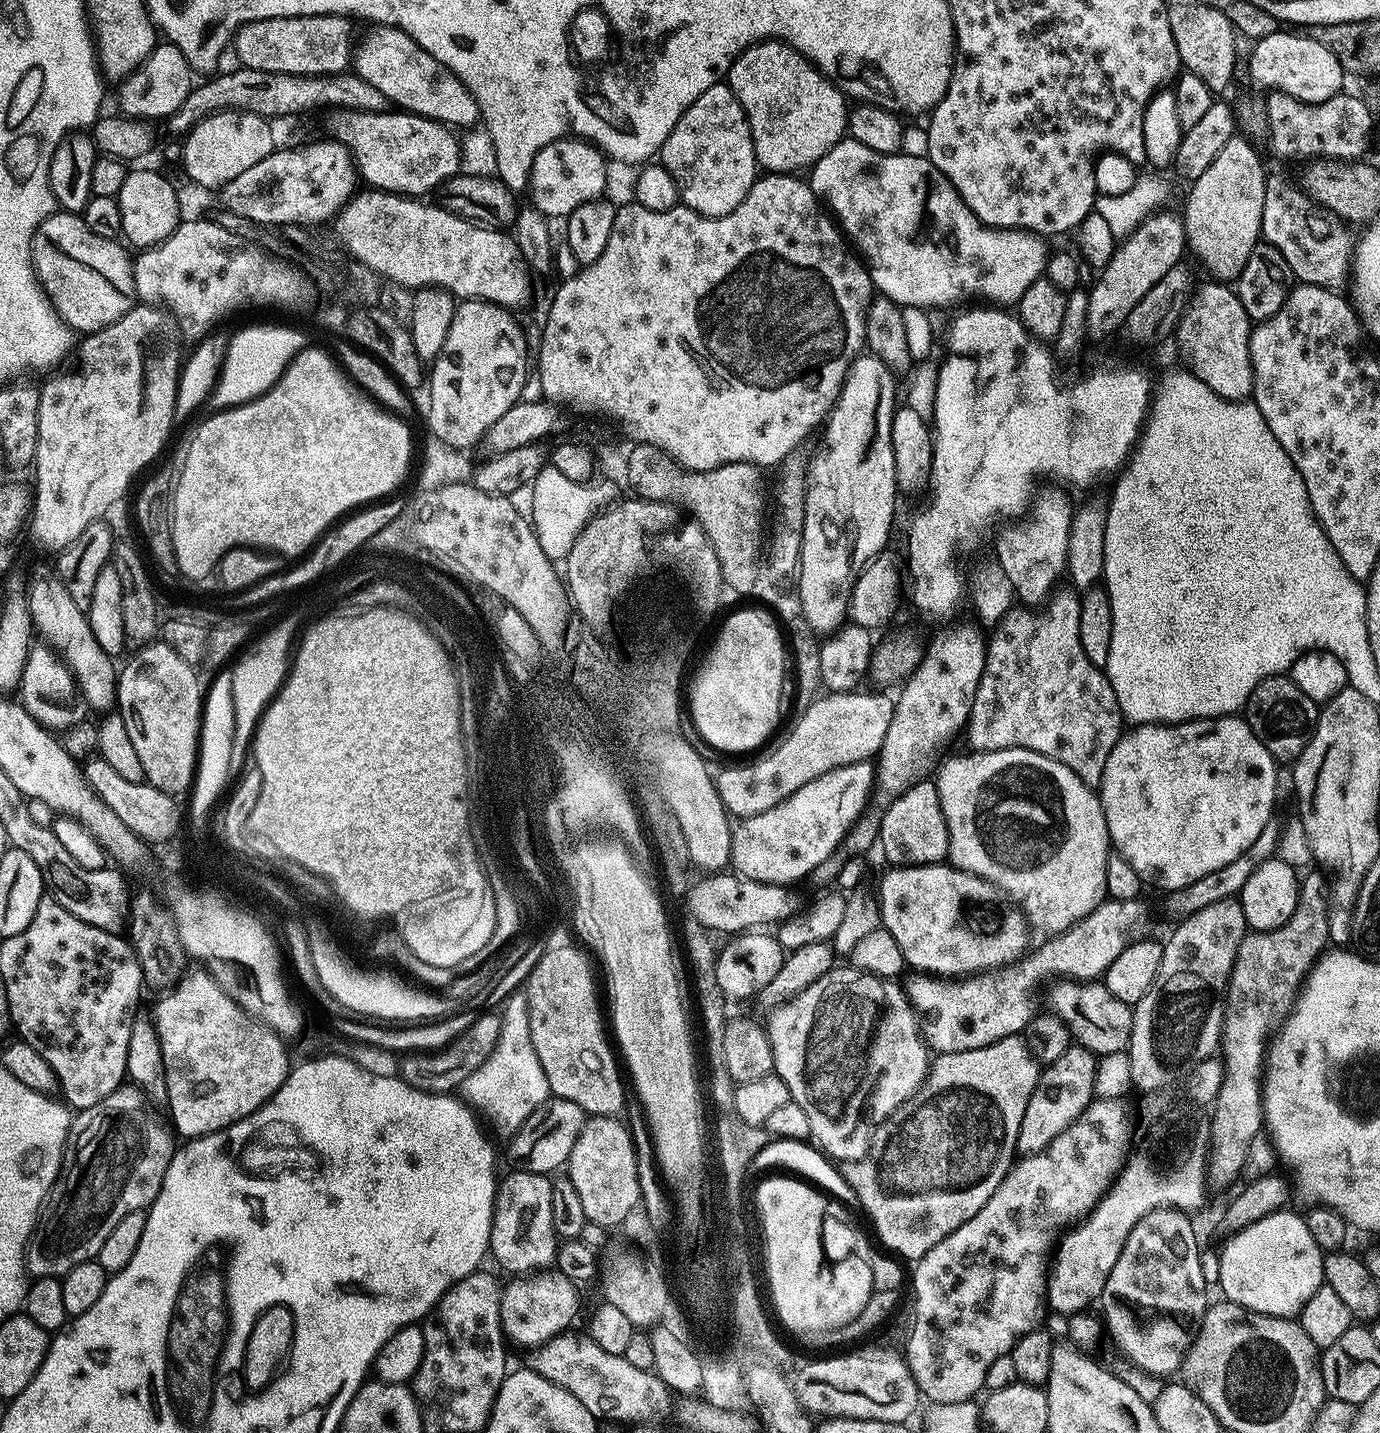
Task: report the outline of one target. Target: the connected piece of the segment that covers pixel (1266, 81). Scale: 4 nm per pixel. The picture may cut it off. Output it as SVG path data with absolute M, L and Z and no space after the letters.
M1278 30L1251 45L1253 48L1250 68L1253 78L1264 90L1286 92L1292 98L1311 104L1326 102L1326 98L1341 95L1343 88L1340 87L1343 86L1344 80L1346 81L1346 73L1338 58L1334 58L1334 54L1330 54L1330 50L1326 50L1322 42L1306 34L1300 33L1299 36L1296 32L1299 31Z

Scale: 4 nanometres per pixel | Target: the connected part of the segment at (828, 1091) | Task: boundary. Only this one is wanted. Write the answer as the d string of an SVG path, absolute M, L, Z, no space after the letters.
M845 966L845 968L840 967L833 967L831 972L822 974L822 978L818 978L818 982L806 986L806 990L802 990L791 999L777 1003L769 1011L773 1012L769 1014L768 1020L766 1019L766 1031L768 1033L768 1041L772 1047L773 1069L776 1075L782 1078L782 1082L786 1082L791 1103L802 1106L802 1110L806 1110L806 1118L810 1118L811 1139L833 1161L847 1162L864 1156L868 1149L868 1143L872 1140L872 1133L876 1130L876 1125L881 1124L903 1100L912 1096L914 1090L920 1085L921 1069L916 1069L912 1064L904 1064L896 1073L892 1073L896 1068L896 1055L899 1052L909 1052L914 1059L920 1060L923 1058L924 1052L926 1053L926 1045L924 1043L924 1037L920 1035L920 1026L916 1011L913 1010L912 1003L908 1001L905 989L901 985L899 988L896 982L893 982L891 979L872 976L868 972L860 972L851 966Z

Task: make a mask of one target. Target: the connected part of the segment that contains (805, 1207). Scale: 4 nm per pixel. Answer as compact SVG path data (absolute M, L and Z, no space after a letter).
M772 1174L761 1180L764 1181L756 1188L756 1203L754 1204L754 1208L756 1212L764 1212L765 1227L768 1231L769 1267L772 1273L773 1288L776 1292L776 1303L779 1304L779 1309L774 1313L775 1319L777 1321L780 1319L787 1327L787 1331L793 1333L797 1329L829 1328L829 1325L840 1324L844 1320L850 1323L854 1318L858 1318L858 1314L862 1314L866 1302L872 1297L874 1291L872 1279L870 1278L870 1266L868 1264L857 1263L857 1260L854 1259L844 1261L835 1270L829 1270L828 1268L824 1268L824 1264L820 1264L820 1218L823 1210L821 1193L803 1179L793 1178L788 1174Z

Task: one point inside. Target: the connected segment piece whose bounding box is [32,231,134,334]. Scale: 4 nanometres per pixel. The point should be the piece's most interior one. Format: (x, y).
(83, 312)

